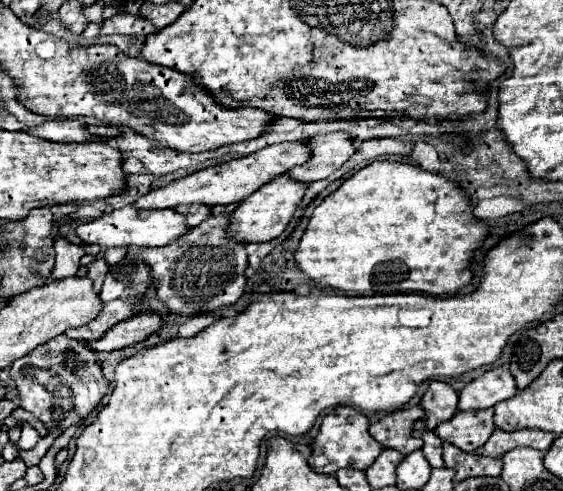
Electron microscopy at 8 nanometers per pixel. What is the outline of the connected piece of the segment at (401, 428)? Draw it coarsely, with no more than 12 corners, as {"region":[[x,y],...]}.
{"region":[[421,406],[397,410],[371,424],[369,432],[385,448],[403,456],[423,446],[411,436]]}

